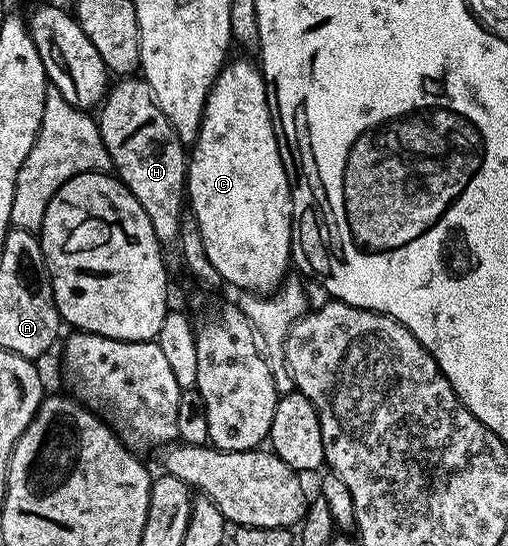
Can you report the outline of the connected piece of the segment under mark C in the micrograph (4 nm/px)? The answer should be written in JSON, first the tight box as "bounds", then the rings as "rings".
{"bounds":[186,61,294,295],"rings":[[[248,61],[225,64],[212,85],[202,115],[202,127],[187,158],[186,201],[191,216],[198,219],[210,263],[214,263],[221,282],[229,281],[240,291],[257,295],[267,295],[284,284],[290,273],[288,265],[292,261],[294,236],[292,185],[272,126],[268,95],[264,75],[253,62],[252,65]]]}

